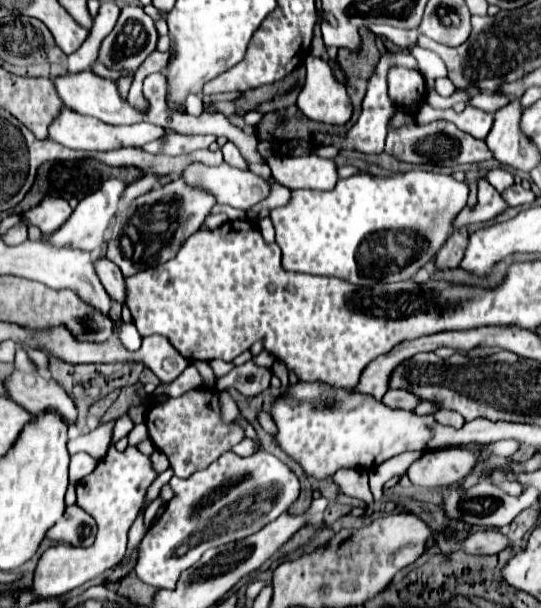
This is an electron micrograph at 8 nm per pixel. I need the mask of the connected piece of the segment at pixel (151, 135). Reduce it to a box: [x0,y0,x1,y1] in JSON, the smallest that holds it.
[49,110,165,152]

